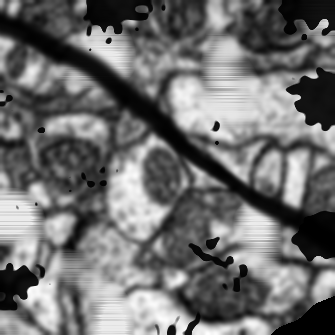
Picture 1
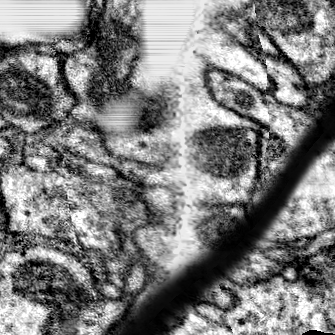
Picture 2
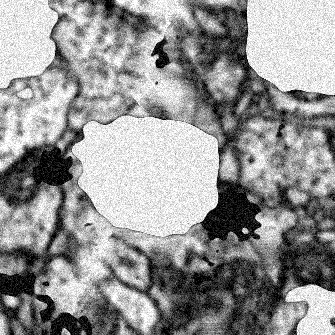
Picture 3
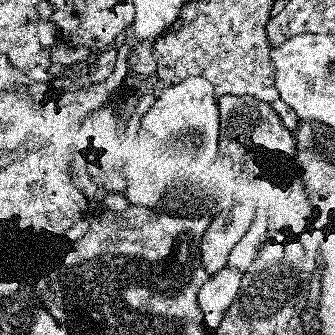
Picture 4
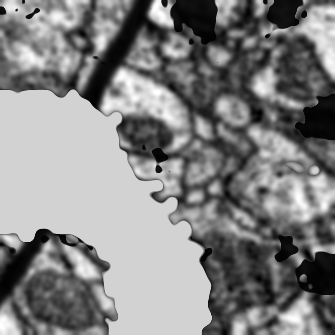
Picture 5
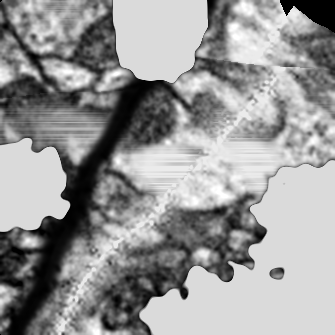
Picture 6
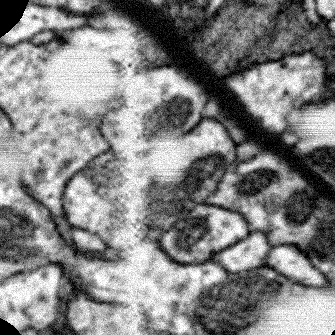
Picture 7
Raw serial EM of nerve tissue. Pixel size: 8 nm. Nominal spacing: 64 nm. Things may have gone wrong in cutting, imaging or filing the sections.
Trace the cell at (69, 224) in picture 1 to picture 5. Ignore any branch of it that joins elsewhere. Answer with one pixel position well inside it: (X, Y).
(179, 47)

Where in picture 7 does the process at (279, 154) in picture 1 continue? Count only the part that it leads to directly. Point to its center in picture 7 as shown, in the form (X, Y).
(202, 234)

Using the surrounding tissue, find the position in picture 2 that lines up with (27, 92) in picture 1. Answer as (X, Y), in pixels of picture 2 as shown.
(87, 331)

